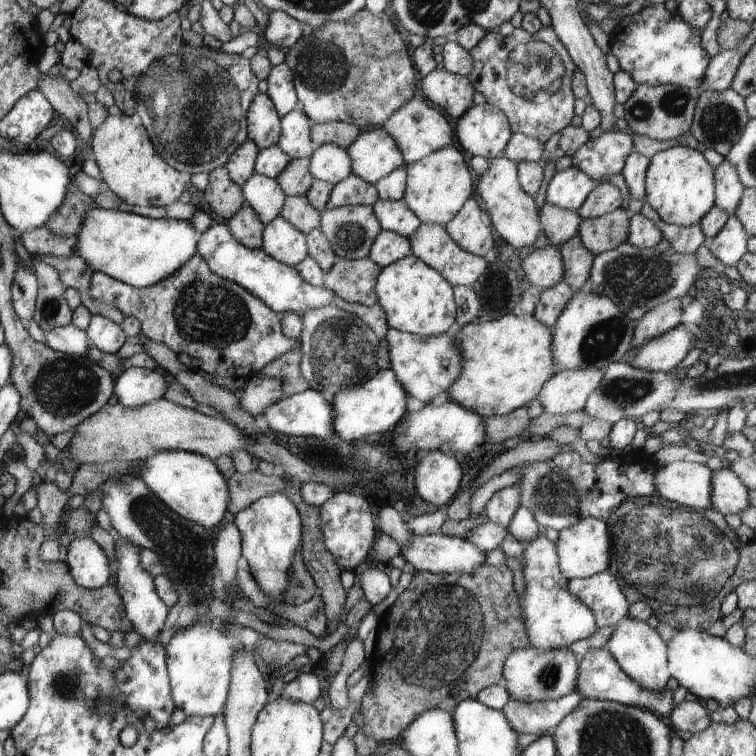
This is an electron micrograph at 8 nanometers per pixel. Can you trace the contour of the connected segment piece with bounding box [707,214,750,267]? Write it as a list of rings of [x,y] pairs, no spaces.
[[[730,215],[726,224],[708,241],[710,252],[726,266],[736,266],[738,261],[748,253],[747,242],[749,234],[742,226],[740,218]]]

